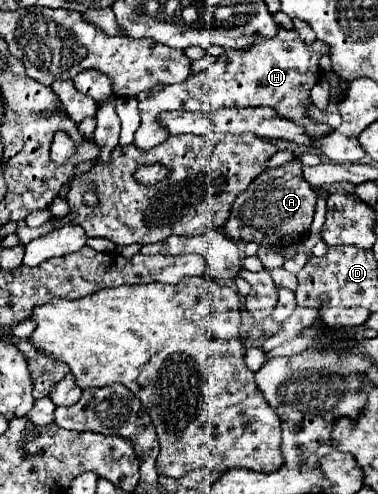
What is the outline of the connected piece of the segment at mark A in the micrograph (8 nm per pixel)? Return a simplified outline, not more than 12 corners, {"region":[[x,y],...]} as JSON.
{"region":[[302,162],[264,170],[226,222],[232,240],[302,240],[316,192]]}

